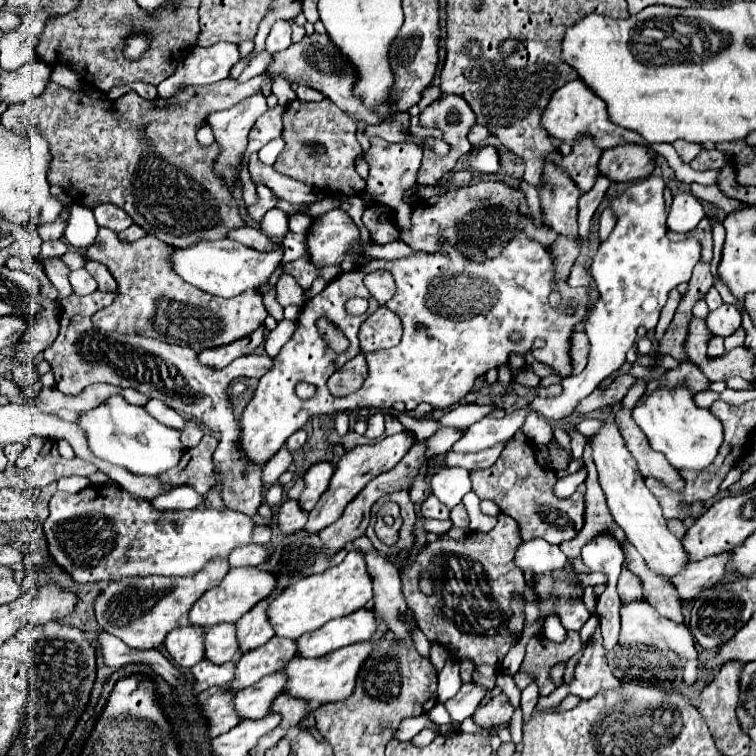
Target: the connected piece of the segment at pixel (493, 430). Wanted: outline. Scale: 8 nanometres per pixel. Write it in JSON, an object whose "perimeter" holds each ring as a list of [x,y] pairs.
{"perimeter":[[[517,409],[513,413],[507,413],[503,419],[483,417],[481,421],[473,423],[465,431],[463,439],[453,445],[453,451],[481,451],[505,439],[511,439],[523,425],[525,415],[527,415],[527,409]]]}

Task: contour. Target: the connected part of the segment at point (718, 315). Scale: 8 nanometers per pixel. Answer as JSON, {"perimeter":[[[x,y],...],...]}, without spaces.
{"perimeter":[[[721,305],[719,309],[709,311],[705,323],[713,335],[729,337],[741,327],[741,313],[737,309],[733,309],[731,305]]]}

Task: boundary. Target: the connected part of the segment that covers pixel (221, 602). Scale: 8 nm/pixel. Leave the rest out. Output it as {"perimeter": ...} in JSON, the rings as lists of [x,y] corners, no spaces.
{"perimeter":[[[259,567],[231,569],[221,581],[221,585],[209,589],[207,593],[203,593],[201,599],[197,599],[197,603],[189,611],[189,623],[203,629],[209,629],[219,623],[235,623],[241,615],[251,611],[259,601],[269,597],[275,589],[277,589],[277,579],[273,577],[273,573],[265,569],[259,569]]]}

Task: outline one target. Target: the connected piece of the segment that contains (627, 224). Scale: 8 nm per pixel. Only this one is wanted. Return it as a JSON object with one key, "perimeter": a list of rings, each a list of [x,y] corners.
{"perimeter":[[[651,175],[647,179],[641,179],[639,183],[633,183],[623,195],[619,195],[617,199],[611,201],[611,209],[617,215],[617,225],[611,231],[611,235],[599,245],[597,255],[595,255],[593,265],[591,265],[593,279],[599,287],[599,301],[589,311],[587,325],[585,325],[585,333],[591,341],[591,357],[589,357],[587,367],[579,375],[571,375],[569,379],[561,379],[563,391],[559,397],[535,397],[535,401],[529,405],[531,409],[539,411],[545,419],[555,421],[555,423],[567,421],[575,413],[575,407],[579,405],[579,401],[585,399],[587,395],[591,395],[597,389],[597,385],[605,377],[609,377],[609,373],[613,373],[615,369],[619,369],[625,363],[625,353],[633,347],[637,329],[639,327],[655,329],[655,325],[659,321],[659,313],[667,301],[667,293],[673,287],[677,287],[679,283],[687,283],[691,279],[691,271],[697,265],[697,261],[701,259],[701,243],[695,237],[687,237],[683,241],[671,241],[667,237],[663,189],[665,189],[665,181],[661,177]]]}

